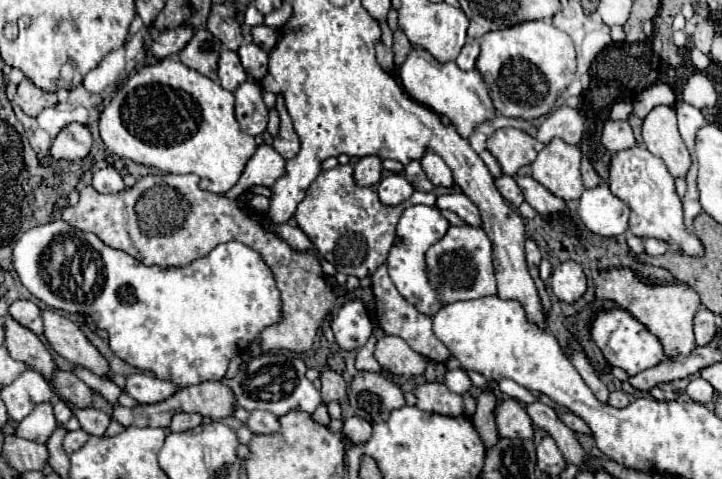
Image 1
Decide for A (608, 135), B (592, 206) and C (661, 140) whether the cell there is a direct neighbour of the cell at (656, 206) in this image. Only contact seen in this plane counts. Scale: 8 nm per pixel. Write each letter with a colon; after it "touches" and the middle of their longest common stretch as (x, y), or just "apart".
A: touches (624, 148)
B: touches (623, 201)
C: touches (660, 158)

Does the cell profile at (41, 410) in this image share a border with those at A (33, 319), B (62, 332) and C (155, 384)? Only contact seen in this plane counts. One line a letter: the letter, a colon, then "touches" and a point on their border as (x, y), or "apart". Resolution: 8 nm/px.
A: apart
B: apart
C: apart

